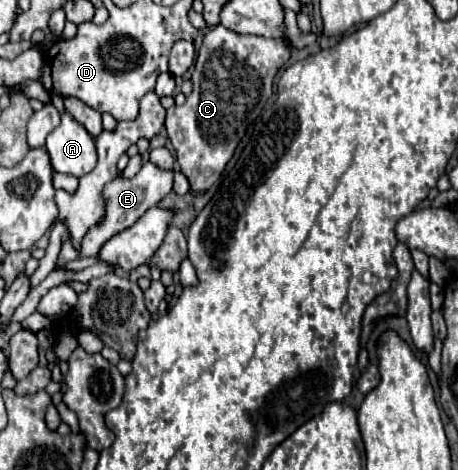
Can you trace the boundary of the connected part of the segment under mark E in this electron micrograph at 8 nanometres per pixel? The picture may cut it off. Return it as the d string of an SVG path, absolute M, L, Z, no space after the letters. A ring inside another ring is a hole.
M144 163L142 169L136 173L136 177L132 179L122 179L122 177L116 177L114 181L110 181L106 187L104 187L104 199L106 199L106 219L92 227L86 237L82 239L82 249L80 249L80 255L78 257L96 257L100 247L110 239L114 237L116 233L132 227L148 209L156 207L170 191L172 191L172 185L174 185L174 171L168 171L168 169L160 169L156 167L154 163Z

